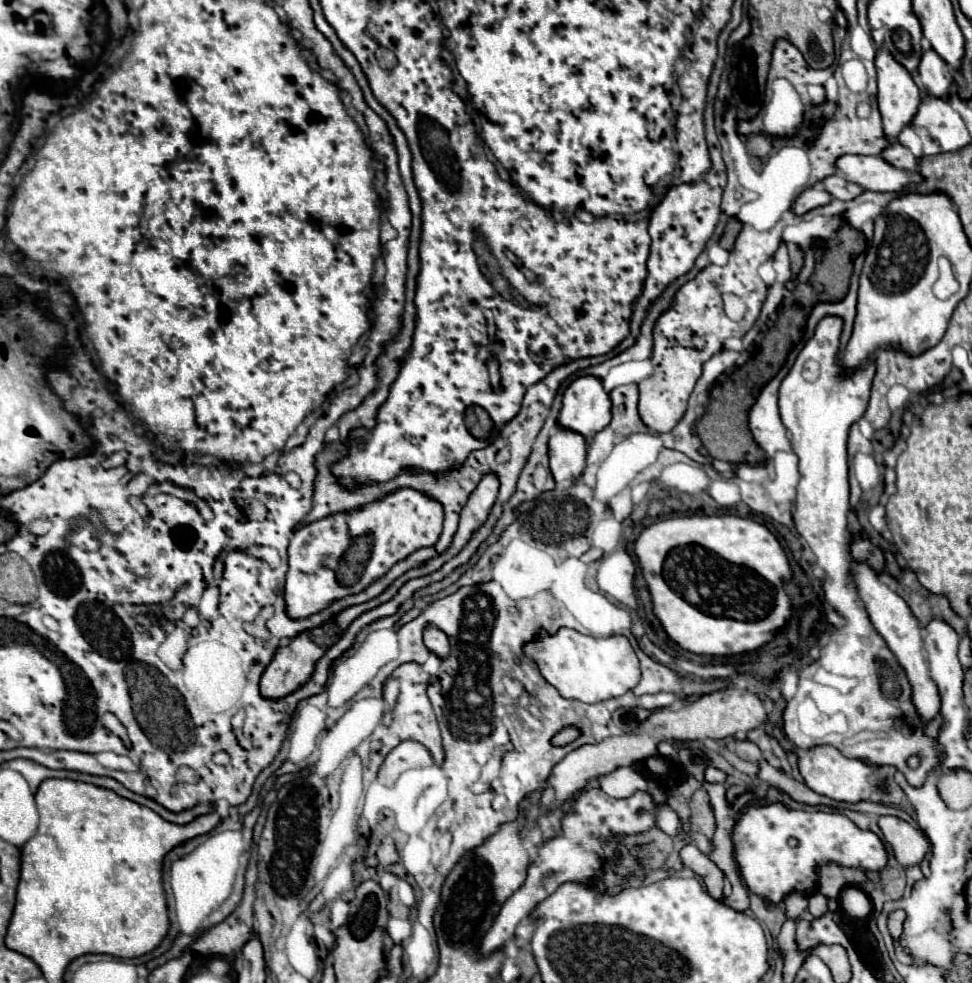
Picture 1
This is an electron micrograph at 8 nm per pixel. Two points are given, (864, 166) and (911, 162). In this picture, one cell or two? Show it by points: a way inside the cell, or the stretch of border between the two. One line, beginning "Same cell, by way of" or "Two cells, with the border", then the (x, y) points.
Two cells, with the border (880, 155), (885, 161), (899, 169), (916, 172)

